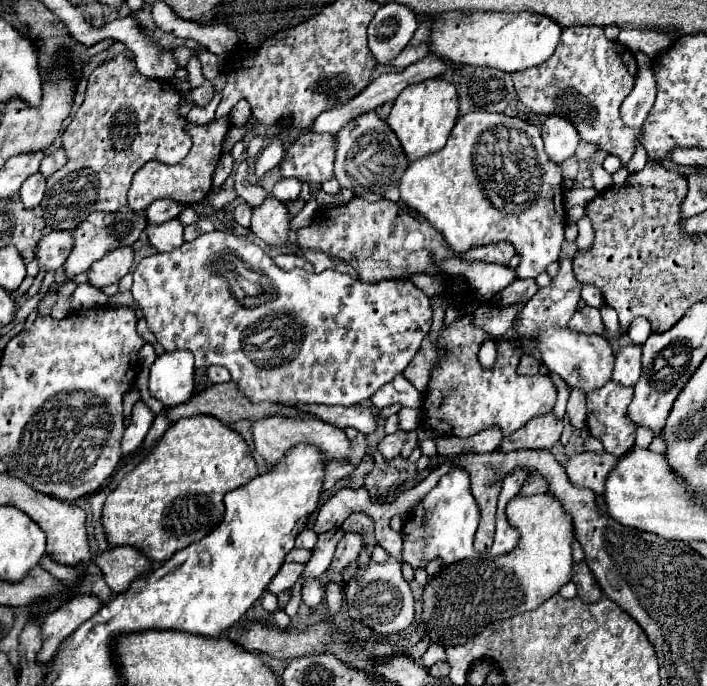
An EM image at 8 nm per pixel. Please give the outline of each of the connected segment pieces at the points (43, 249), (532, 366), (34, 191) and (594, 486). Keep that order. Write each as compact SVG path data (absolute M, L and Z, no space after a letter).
M47 232L39 244L35 246L35 260L39 262L39 270L59 270L73 246L71 232Z
M525 352L525 354L521 356L521 362L519 362L519 366L517 366L517 372L519 372L519 374L525 374L525 376L539 374L539 362L537 362L529 352Z
M37 172L23 182L19 198L23 204L27 204L27 208L35 208L41 204L43 194L45 194L45 178Z
M581 452L581 454L573 454L565 462L565 472L573 486L589 488L595 494L603 494L603 482L607 474L615 468L615 464L617 464L617 458L607 452L603 454Z

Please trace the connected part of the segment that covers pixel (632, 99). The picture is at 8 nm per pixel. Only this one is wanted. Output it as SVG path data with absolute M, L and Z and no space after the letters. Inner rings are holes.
M645 66L639 68L635 88L621 104L623 124L627 124L627 128L639 130L653 106L653 100L655 100L655 80L651 74L651 66Z

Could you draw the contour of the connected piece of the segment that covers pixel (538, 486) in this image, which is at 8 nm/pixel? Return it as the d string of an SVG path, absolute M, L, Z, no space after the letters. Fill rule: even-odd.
M529 476L527 480L525 480L525 484L523 484L523 488L521 488L521 496L533 496L533 494L543 494L545 490L547 490L547 486L545 486L547 482L545 480L541 480L539 476Z

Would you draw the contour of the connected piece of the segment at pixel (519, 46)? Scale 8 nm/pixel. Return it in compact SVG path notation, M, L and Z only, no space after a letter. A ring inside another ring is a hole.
M449 12L433 20L431 50L455 64L491 66L505 72L517 72L547 62L561 40L561 32L563 28L555 24L555 20L531 12L523 14L477 12L469 16L461 12Z

